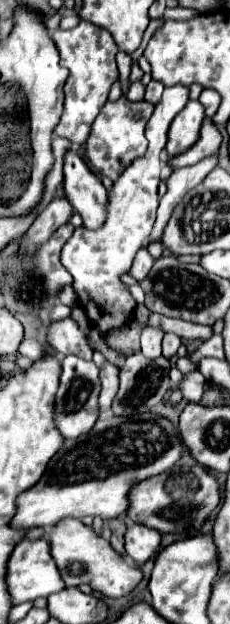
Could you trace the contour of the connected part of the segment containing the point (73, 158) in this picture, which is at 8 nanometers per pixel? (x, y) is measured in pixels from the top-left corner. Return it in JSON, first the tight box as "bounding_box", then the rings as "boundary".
{"bounding_box":[64,148,108,230],"boundary":[[[74,148],[64,162],[64,190],[72,208],[82,216],[84,228],[96,230],[106,222],[108,192]]]}

